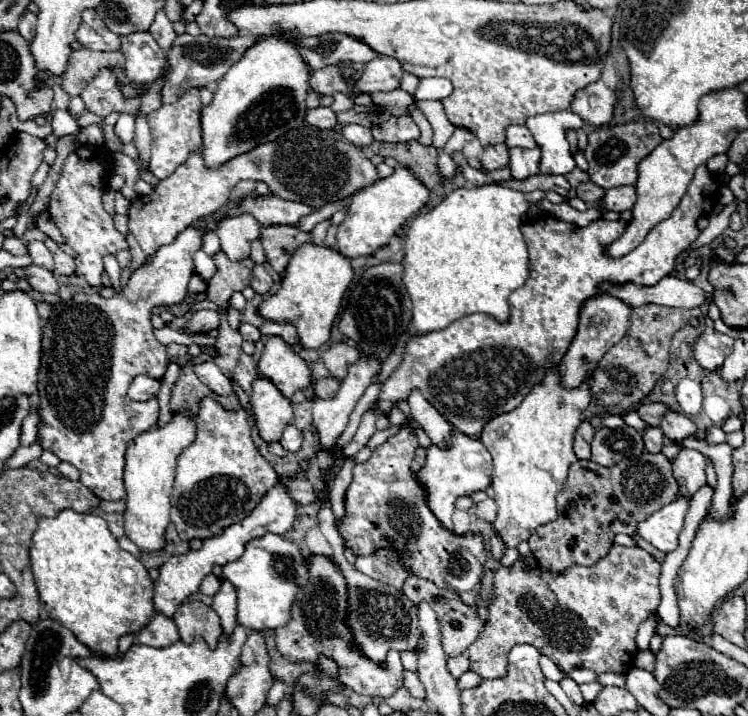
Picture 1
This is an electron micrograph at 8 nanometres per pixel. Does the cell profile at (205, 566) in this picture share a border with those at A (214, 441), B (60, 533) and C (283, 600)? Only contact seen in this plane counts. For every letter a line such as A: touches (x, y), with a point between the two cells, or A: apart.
A: touches (244, 517)
B: touches (152, 597)
C: touches (250, 541)

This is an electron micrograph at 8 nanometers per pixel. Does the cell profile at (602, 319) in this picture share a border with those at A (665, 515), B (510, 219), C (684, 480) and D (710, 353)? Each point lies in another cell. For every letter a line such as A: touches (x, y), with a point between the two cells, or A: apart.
A: apart
B: apart
C: apart
D: apart

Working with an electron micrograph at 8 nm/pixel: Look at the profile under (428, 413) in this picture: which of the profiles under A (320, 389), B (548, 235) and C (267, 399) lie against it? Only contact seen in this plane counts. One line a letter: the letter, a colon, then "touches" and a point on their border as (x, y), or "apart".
A: apart
B: touches (432, 406)
C: apart

